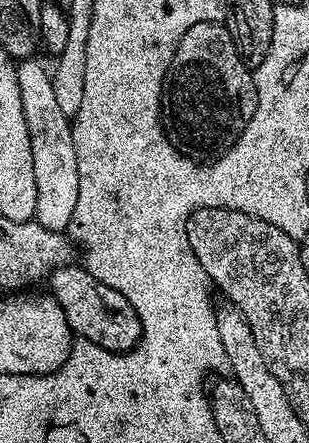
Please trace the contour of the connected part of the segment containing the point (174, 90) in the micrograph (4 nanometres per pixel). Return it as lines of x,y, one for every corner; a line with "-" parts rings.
196,21
192,29
184,33
162,80
162,126
166,129
166,136
181,155
195,161
213,161
229,151
240,133
244,133
248,121
252,121
252,113
256,113
258,104
254,71
251,64
242,60
229,26
225,22
206,22

